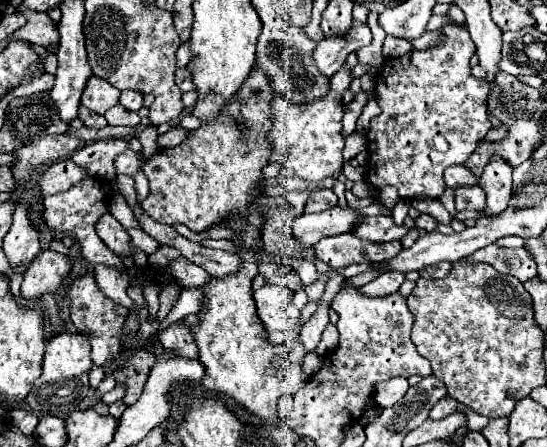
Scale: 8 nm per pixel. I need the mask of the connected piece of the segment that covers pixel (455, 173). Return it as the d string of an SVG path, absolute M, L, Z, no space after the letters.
M453 165L453 167L447 167L445 173L443 173L443 179L445 179L445 185L447 187L455 187L455 185L473 185L477 181L477 177L465 169L463 165Z

